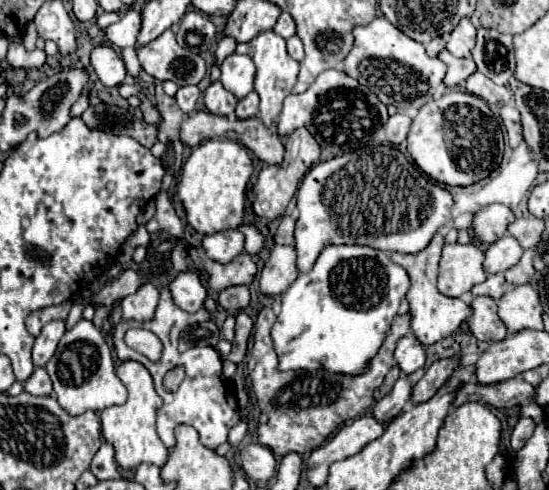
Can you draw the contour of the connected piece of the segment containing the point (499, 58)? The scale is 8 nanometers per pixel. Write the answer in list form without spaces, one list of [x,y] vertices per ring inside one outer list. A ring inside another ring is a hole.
[[[478,29],[476,35],[476,45],[472,51],[472,59],[478,67],[480,73],[490,77],[498,85],[508,85],[510,75],[514,73],[514,47],[512,47],[512,37],[502,35],[494,29]],[[488,41],[496,41],[498,47],[496,51],[488,53],[486,45]]]

